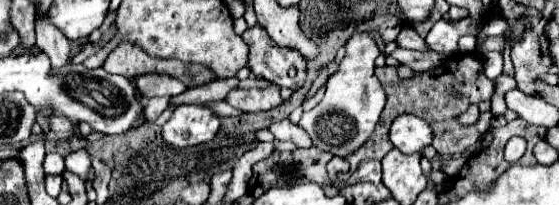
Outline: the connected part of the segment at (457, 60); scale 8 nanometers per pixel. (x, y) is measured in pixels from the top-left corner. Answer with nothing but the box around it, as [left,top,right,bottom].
[345,55,495,171]

